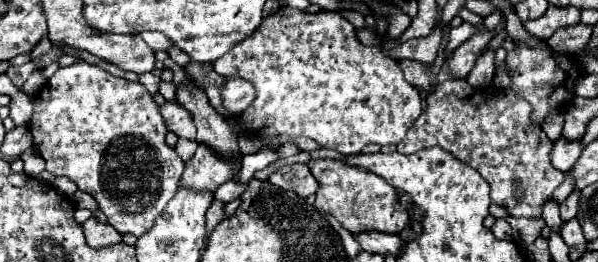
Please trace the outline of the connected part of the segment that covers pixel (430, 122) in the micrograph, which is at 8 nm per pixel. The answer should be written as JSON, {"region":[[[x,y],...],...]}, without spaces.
{"region":[[[461,23],[449,31],[445,63],[435,79],[431,79],[431,65],[409,59],[399,63],[405,79],[427,93],[427,107],[405,139],[397,145],[397,151],[415,153],[419,149],[437,145],[481,173],[491,187],[491,203],[505,207],[513,217],[537,219],[543,213],[543,205],[551,199],[551,193],[563,183],[565,173],[551,165],[551,139],[539,125],[531,125],[531,105],[527,105],[527,101],[509,89],[503,91],[503,97],[473,97],[479,89],[471,87],[465,79],[451,75],[447,59],[477,29],[483,29],[483,25],[475,27]]]}

